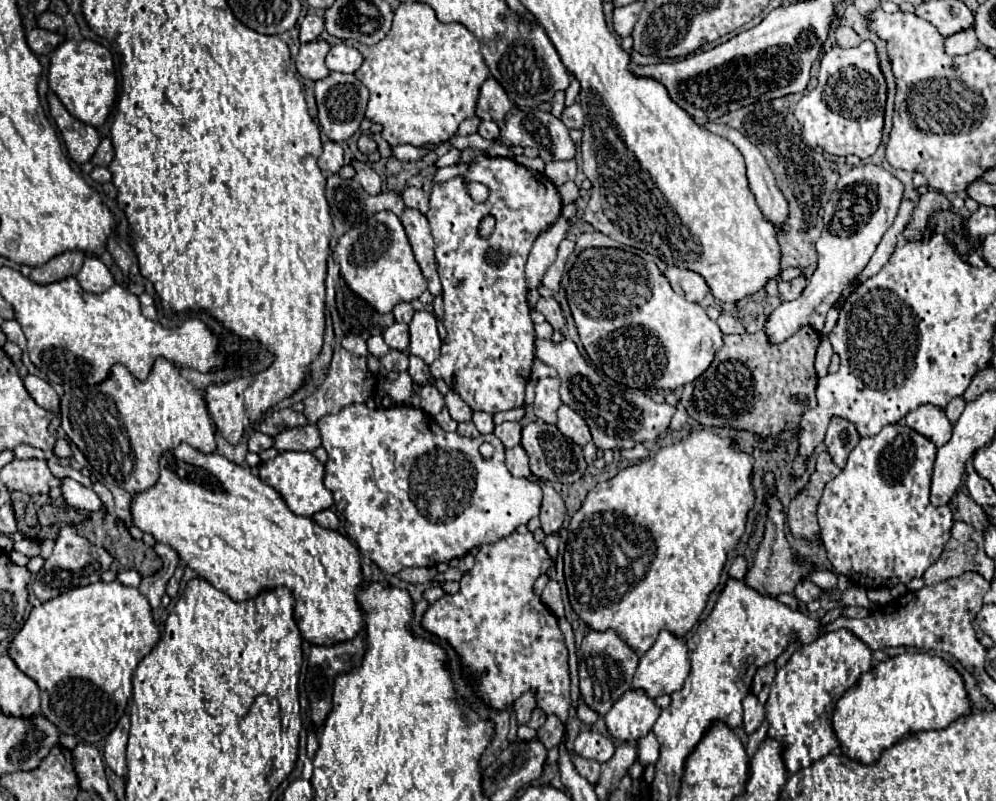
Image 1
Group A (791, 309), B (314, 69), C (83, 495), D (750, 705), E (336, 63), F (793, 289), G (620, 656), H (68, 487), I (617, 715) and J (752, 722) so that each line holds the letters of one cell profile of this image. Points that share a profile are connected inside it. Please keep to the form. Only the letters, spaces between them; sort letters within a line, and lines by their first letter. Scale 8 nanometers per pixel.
A
B
C H
D J
E
F
G
I

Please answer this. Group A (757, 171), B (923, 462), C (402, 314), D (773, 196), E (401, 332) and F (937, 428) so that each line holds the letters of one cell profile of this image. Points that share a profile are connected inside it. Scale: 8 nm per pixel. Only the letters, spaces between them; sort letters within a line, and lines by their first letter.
A D
B
C
E
F

